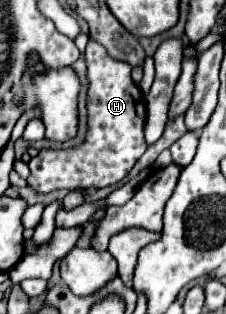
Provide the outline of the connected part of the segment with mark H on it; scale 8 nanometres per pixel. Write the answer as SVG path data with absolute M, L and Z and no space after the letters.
M89 41L84 56L89 77L89 135L87 141L79 147L43 149L29 161L31 175L27 183L39 193L49 193L55 189L99 189L115 185L131 171L131 167L147 149L147 143L143 139L147 109L139 85L131 79L131 65L111 59L105 47L93 41Z

